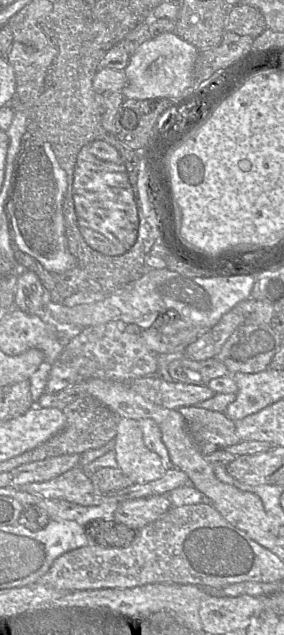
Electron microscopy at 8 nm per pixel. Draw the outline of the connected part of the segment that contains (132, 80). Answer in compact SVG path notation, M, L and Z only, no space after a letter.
M161 33L142 43L124 69L126 83L121 90L125 99L181 99L192 90L199 49L176 33Z

